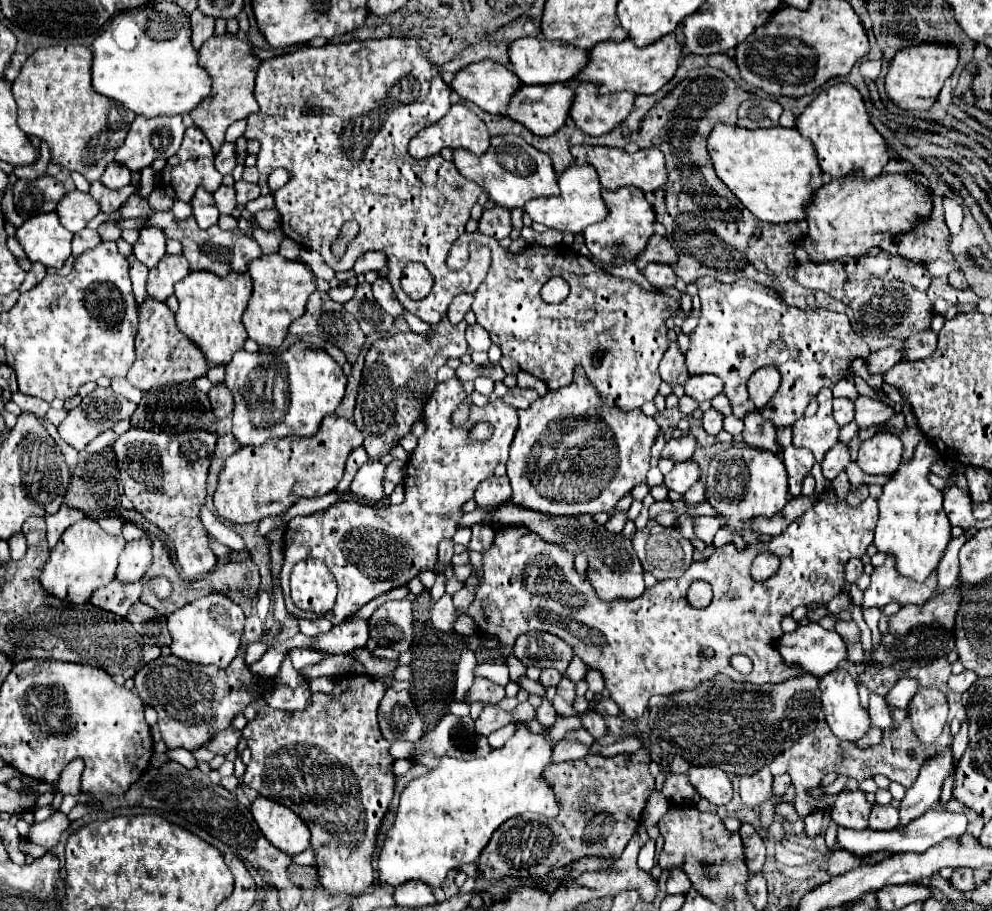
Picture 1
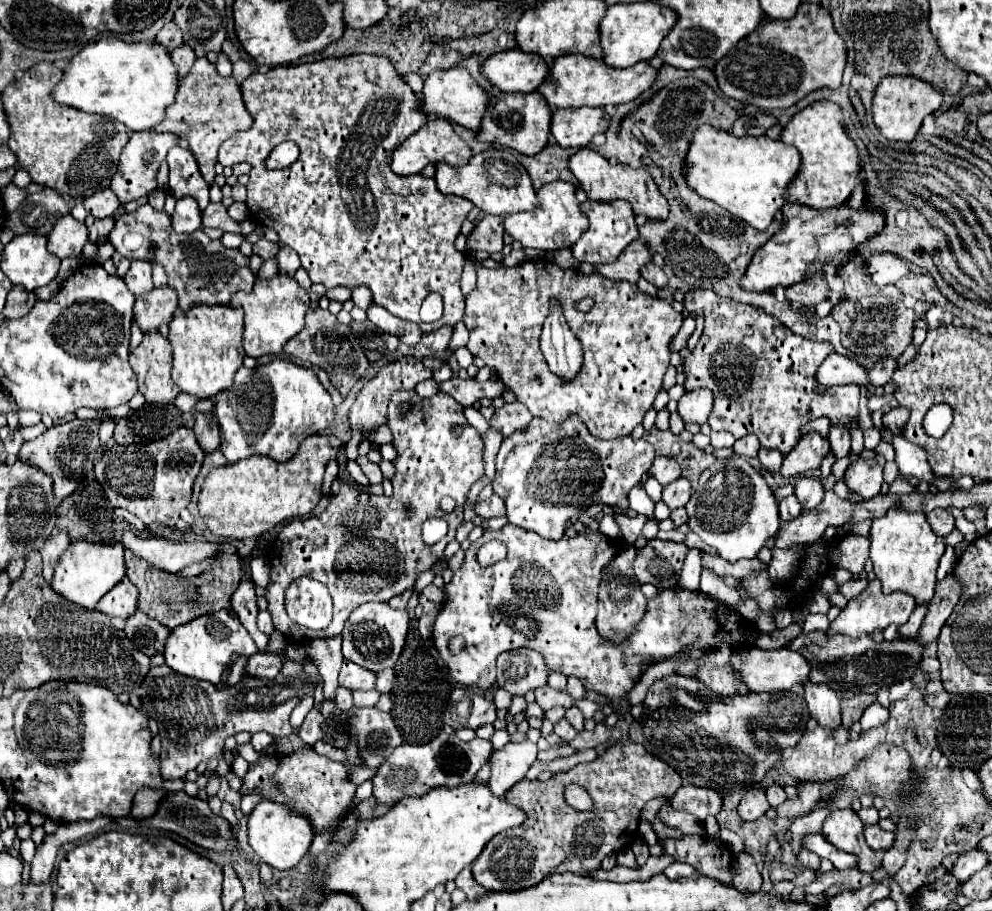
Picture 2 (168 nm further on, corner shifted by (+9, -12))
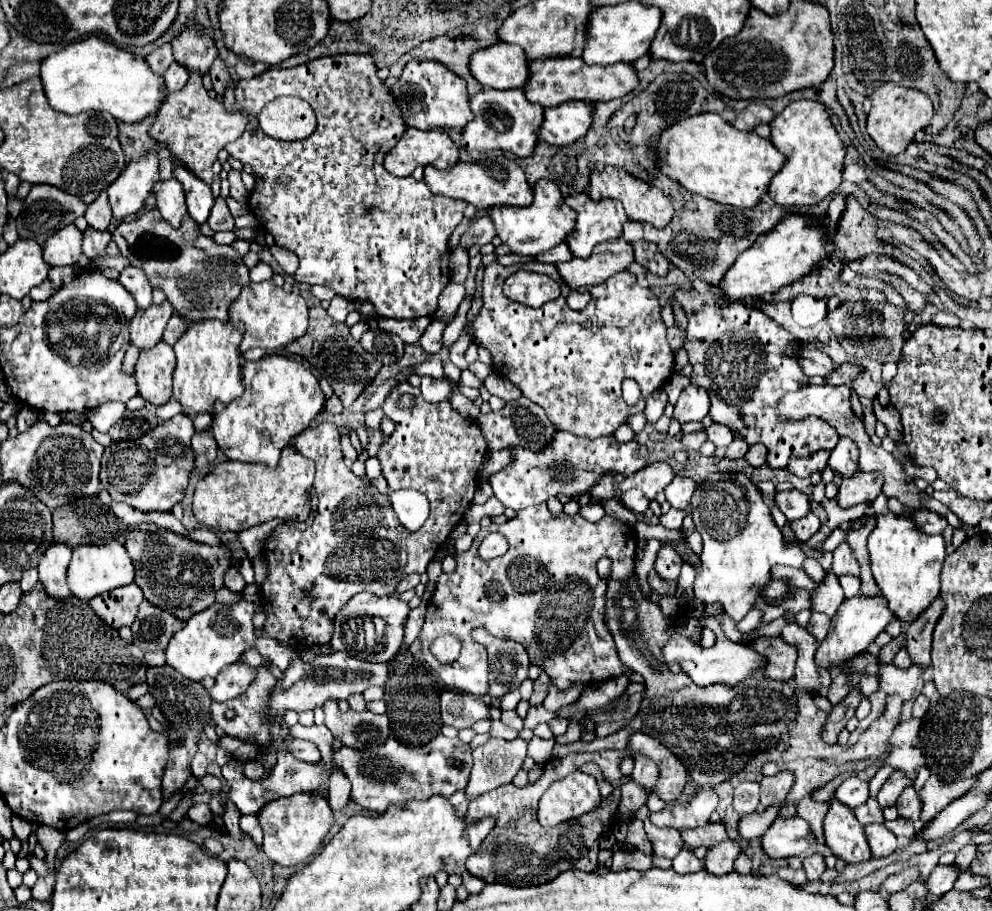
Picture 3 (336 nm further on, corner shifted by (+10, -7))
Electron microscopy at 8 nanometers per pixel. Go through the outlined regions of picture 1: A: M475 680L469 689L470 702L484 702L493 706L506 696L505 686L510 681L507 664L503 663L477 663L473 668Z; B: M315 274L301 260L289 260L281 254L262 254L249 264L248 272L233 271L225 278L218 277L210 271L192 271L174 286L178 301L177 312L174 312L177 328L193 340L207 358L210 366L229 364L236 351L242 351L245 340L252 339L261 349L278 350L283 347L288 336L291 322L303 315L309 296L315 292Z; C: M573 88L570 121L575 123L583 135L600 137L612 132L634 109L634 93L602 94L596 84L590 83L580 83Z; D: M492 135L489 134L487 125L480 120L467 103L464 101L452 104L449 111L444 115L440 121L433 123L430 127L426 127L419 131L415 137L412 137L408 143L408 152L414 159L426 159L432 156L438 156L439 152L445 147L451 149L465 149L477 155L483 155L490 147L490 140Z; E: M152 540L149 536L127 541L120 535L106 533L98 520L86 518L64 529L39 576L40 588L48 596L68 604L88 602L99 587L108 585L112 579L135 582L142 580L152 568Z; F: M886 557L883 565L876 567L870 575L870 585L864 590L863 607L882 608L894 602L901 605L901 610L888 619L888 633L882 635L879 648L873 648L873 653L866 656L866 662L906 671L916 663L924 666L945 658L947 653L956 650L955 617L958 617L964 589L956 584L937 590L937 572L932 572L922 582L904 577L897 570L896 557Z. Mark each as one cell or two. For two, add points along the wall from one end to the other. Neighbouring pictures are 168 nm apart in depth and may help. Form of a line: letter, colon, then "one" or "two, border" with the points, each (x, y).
A: two, border (476, 678), (482, 676), (504, 687)
B: two, border (248, 271), (252, 285), (246, 308), (241, 315), (242, 325), (248, 338)
C: one
D: one
E: two, border (126, 542), (118, 556), (115, 569), (116, 577)
F: two, border (936, 589), (922, 604), (908, 603), (901, 606)

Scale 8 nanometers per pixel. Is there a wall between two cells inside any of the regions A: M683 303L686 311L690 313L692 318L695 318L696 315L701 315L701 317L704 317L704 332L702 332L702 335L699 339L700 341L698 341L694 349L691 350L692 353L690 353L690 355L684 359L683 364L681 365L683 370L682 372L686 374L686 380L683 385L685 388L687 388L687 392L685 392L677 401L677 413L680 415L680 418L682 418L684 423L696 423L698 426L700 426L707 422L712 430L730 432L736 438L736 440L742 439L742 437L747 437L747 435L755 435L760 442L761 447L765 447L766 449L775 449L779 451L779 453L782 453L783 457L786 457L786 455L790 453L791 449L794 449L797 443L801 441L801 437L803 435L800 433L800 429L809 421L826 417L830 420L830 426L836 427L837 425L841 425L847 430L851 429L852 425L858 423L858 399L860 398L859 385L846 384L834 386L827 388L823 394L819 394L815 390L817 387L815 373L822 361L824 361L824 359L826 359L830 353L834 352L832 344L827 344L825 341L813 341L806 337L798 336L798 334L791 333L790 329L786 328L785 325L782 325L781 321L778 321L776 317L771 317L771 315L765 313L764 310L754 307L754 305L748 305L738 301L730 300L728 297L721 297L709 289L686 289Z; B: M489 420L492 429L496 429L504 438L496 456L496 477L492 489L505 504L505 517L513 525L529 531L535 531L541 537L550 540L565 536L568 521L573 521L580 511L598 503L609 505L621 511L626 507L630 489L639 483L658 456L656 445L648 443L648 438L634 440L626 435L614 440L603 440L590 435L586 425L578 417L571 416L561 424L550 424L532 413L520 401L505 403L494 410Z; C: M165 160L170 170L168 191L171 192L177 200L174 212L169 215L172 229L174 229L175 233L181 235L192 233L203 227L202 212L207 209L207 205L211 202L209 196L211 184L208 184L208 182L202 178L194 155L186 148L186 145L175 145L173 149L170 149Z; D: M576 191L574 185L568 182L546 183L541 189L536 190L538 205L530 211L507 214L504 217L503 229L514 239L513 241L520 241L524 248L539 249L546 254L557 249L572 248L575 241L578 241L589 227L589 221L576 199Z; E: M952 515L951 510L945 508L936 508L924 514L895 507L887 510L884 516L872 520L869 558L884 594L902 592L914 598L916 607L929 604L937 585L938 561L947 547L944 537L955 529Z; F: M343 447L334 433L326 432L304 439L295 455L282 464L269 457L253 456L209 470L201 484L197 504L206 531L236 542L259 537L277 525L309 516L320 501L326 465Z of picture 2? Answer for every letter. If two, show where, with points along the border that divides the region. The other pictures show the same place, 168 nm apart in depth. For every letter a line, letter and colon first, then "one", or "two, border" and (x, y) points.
A: two, border (687, 390), (706, 387), (712, 394), (713, 403), (707, 421)
B: two, border (533, 417), (523, 432), (513, 432), (504, 438)
C: two, border (177, 200), (182, 196), (189, 196), (197, 203), (201, 212)
D: one
E: two, border (926, 514), (925, 518), (929, 526), (943, 537)
F: one

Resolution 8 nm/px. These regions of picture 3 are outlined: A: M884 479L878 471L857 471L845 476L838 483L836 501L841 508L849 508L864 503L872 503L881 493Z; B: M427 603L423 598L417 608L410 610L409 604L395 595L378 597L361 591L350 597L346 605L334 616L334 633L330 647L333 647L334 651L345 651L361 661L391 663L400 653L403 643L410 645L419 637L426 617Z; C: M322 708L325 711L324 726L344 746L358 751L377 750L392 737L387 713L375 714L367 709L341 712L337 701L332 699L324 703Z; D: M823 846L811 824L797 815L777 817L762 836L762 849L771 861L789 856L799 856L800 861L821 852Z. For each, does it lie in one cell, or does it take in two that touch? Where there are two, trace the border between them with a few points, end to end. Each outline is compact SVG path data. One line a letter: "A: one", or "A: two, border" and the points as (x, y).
A: one
B: two, border (410, 610), (404, 627), (404, 642)
C: one
D: one

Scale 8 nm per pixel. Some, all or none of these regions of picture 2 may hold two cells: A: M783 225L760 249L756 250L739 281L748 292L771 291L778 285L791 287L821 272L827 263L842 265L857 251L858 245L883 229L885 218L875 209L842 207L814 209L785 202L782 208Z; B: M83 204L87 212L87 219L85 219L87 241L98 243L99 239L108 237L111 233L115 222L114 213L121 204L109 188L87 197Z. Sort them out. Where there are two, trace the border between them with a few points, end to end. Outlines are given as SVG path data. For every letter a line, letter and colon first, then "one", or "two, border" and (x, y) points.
A: one
B: two, border (87, 214), (95, 218), (113, 217)

